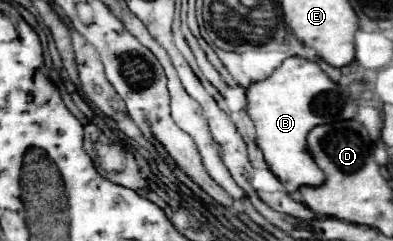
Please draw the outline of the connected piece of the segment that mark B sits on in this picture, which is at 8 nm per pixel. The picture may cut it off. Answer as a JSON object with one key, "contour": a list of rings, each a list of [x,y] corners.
{"contour":[[[298,56],[286,58],[272,76],[250,84],[246,88],[246,98],[248,114],[256,126],[256,144],[262,148],[270,170],[286,186],[286,192],[294,192],[300,186],[322,184],[324,172],[306,152],[306,136],[318,124],[354,118],[356,104],[346,94],[342,98],[338,84],[334,84],[316,62]]]}

